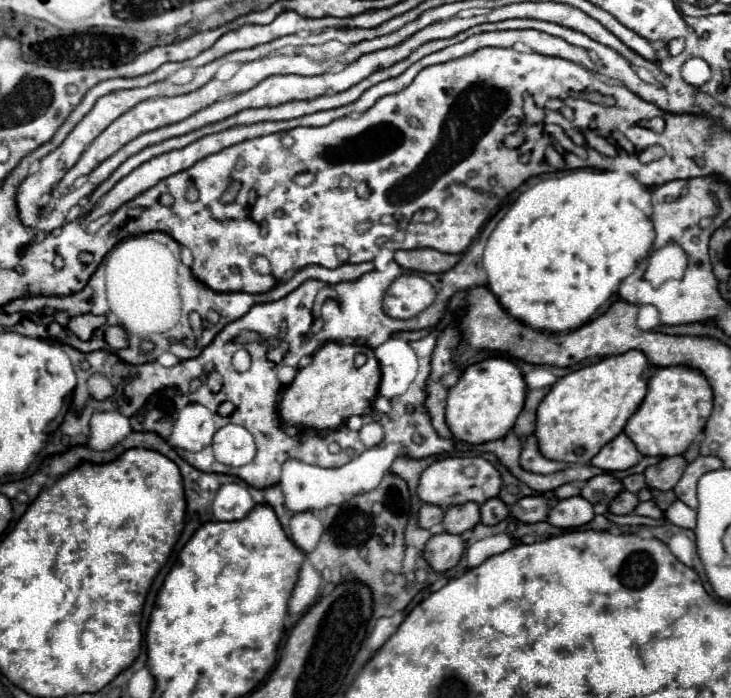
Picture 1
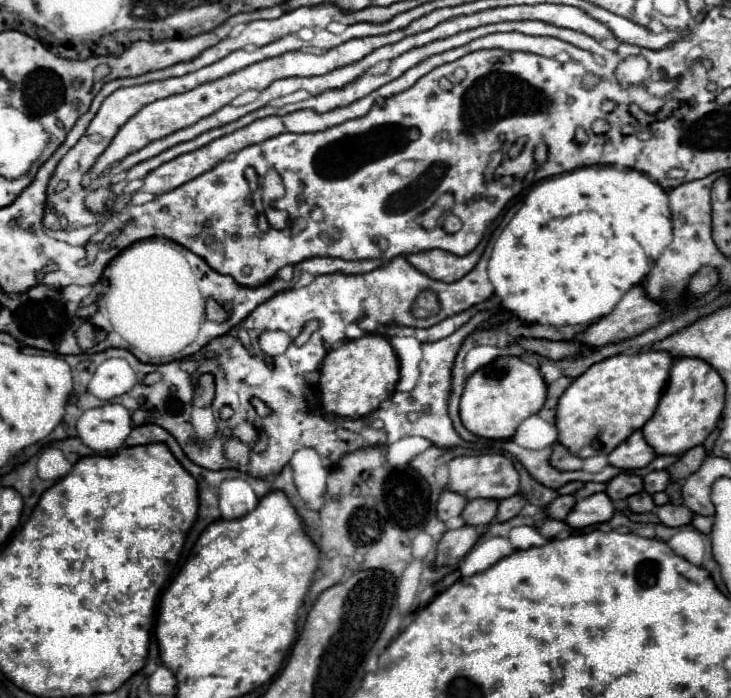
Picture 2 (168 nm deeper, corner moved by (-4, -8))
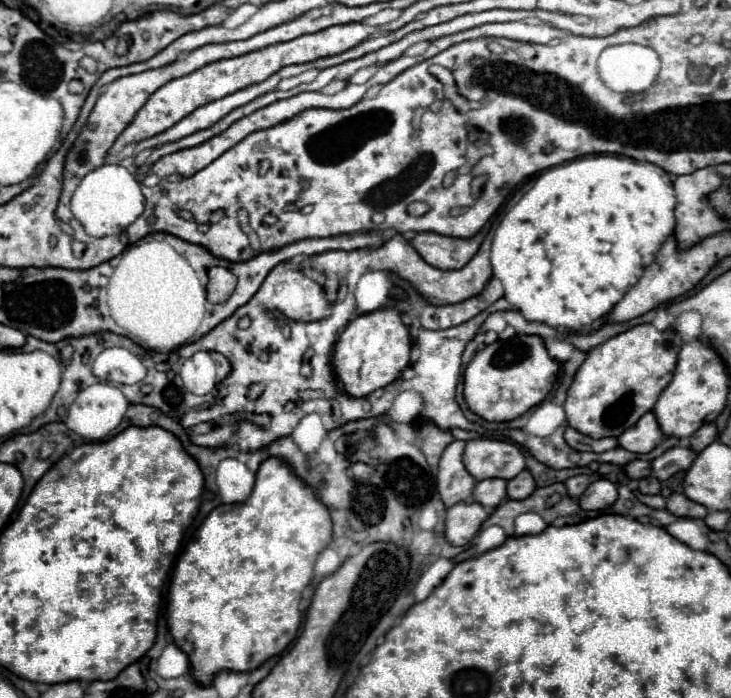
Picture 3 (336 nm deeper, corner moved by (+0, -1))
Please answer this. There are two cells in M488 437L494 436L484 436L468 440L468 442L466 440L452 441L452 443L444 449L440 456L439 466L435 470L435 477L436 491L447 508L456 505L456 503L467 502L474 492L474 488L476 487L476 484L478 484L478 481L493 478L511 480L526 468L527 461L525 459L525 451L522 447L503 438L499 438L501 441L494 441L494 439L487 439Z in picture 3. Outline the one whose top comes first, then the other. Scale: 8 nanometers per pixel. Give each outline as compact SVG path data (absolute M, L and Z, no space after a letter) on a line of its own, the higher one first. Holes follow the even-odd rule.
M484 436L468 440L464 450L464 465L477 481L493 478L511 480L526 468L527 461L525 459L525 451L522 447L503 438L499 438L501 441L494 441L494 439L487 439L488 437L494 436Z
M466 440L452 441L444 449L435 470L436 491L447 508L467 502L478 484L463 462L466 444Z

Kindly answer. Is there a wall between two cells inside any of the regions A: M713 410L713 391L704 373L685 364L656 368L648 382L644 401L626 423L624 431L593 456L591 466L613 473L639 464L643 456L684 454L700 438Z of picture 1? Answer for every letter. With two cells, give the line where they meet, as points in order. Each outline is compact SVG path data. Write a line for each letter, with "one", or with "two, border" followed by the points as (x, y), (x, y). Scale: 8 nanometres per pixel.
A: two, border (623, 432), (633, 443), (643, 455)

